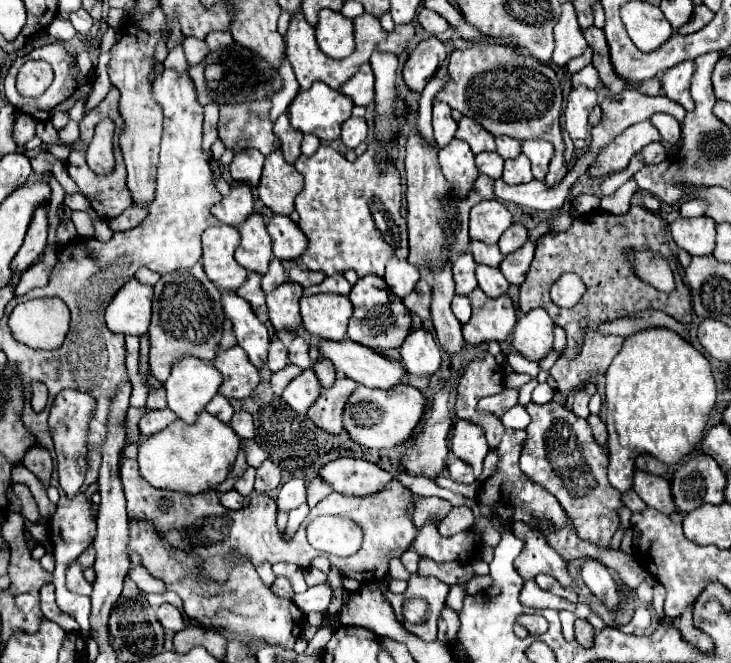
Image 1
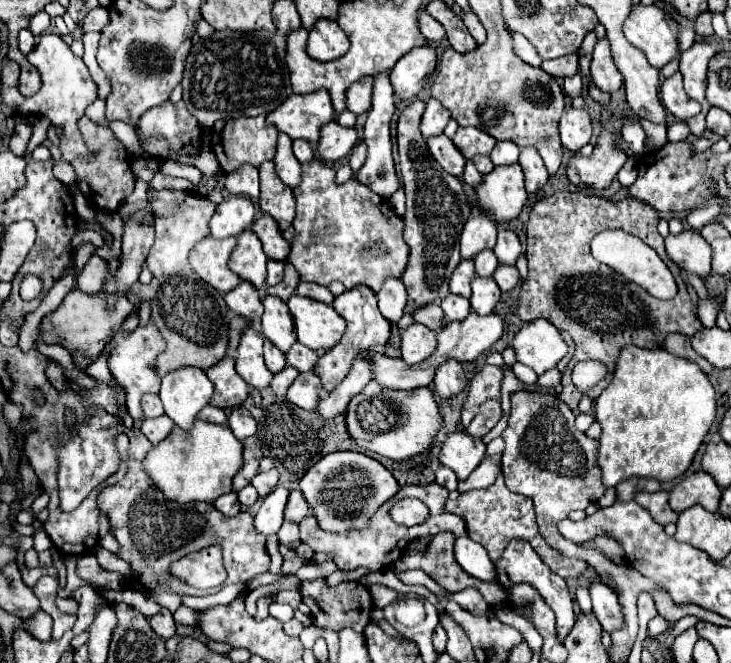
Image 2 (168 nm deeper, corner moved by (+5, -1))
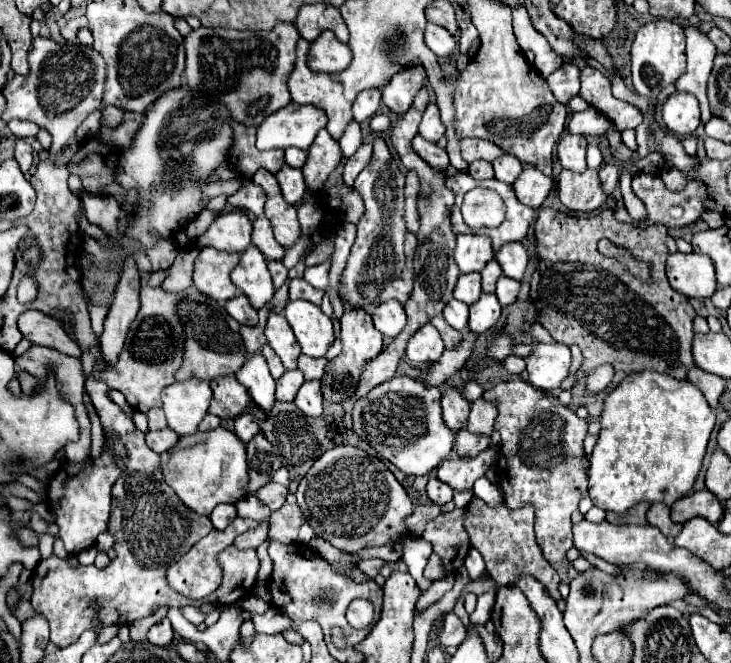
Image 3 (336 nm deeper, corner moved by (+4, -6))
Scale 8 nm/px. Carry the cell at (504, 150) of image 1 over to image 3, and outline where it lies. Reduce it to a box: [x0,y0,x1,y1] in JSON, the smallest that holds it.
[492,154,522,184]

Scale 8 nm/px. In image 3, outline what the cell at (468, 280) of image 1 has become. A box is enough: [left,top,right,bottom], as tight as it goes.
[454,272,480,304]

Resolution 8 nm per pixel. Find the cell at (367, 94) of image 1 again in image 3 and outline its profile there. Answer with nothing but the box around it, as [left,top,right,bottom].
[352,88,382,122]

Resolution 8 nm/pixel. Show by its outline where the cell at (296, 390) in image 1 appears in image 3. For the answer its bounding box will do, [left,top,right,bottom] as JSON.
[294,380,323,416]

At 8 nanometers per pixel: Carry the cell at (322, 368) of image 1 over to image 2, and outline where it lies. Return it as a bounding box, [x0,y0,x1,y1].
[313,285,391,391]

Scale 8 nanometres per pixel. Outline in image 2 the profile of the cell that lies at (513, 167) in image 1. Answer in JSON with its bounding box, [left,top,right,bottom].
[469,163,527,227]

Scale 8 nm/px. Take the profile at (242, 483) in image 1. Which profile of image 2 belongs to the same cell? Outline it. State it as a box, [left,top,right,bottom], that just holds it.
[237,485,259,507]

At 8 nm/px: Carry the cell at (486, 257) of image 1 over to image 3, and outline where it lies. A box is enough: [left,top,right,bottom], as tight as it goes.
[482,258,502,292]

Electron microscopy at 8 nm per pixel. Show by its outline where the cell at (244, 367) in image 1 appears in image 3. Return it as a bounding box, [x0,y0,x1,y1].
[208,374,250,420]

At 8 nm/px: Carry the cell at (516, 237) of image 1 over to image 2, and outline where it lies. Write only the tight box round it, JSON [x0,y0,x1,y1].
[495,229,521,265]

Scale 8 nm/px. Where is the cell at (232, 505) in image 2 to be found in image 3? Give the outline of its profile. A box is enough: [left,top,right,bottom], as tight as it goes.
[210,504,236,530]

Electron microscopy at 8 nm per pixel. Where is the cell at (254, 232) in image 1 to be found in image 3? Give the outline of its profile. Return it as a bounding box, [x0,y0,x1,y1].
[230,246,274,308]

